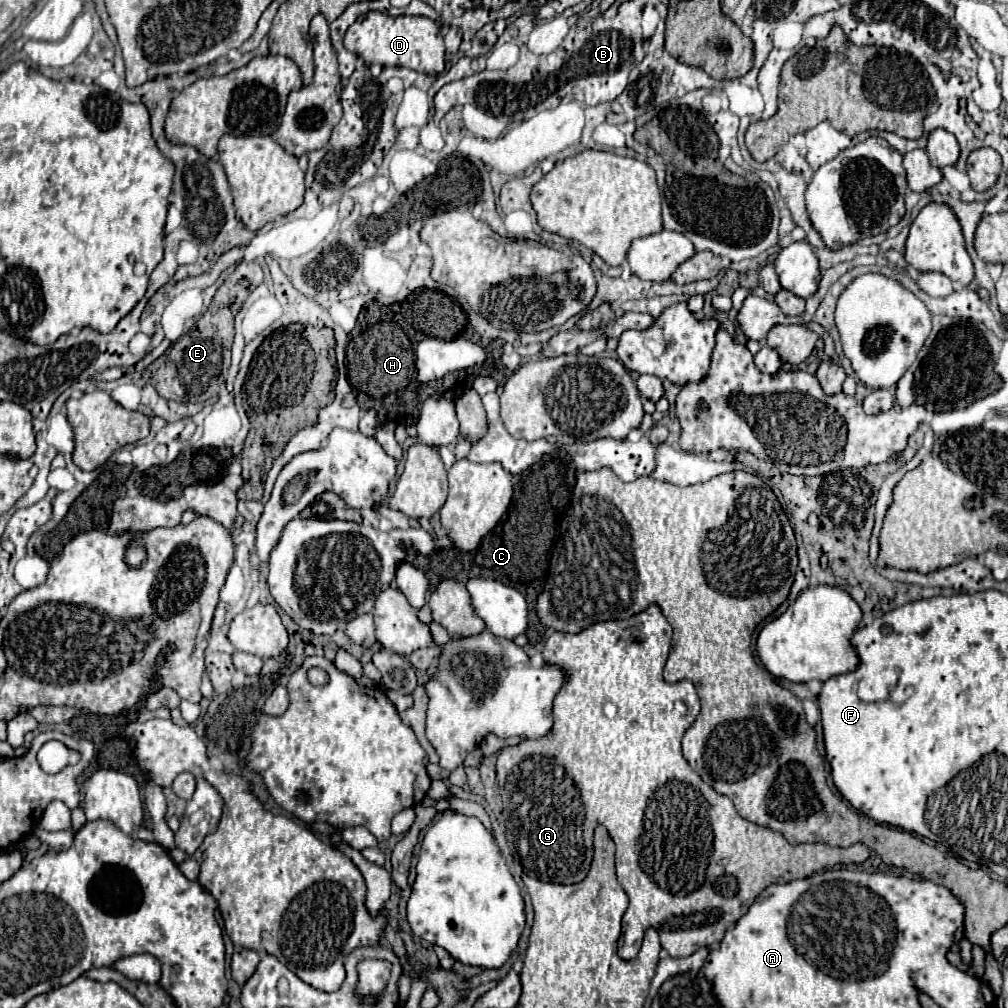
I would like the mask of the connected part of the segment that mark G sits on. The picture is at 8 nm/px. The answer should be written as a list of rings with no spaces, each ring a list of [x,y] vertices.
[[[649,606],[647,610],[643,610],[641,614],[631,616],[629,620],[599,622],[599,624],[589,626],[587,630],[583,630],[579,634],[553,632],[549,636],[547,644],[545,644],[543,658],[545,658],[545,662],[561,666],[565,670],[565,674],[567,674],[567,680],[565,680],[563,688],[559,690],[559,694],[553,700],[555,724],[553,724],[553,730],[551,730],[551,740],[549,740],[549,736],[539,738],[535,742],[533,740],[521,740],[521,744],[517,744],[513,748],[503,748],[499,752],[499,756],[497,756],[497,782],[499,782],[499,790],[501,790],[503,820],[505,820],[505,828],[507,828],[509,850],[511,850],[511,856],[521,864],[523,874],[527,874],[529,878],[537,878],[541,882],[553,882],[553,884],[577,884],[577,882],[581,882],[587,876],[591,858],[593,858],[593,830],[597,828],[597,824],[603,824],[609,830],[609,834],[615,840],[616,846],[615,866],[617,879],[619,884],[623,886],[625,894],[629,896],[629,908],[627,908],[625,916],[622,918],[622,932],[617,947],[618,955],[623,960],[627,960],[627,962],[637,956],[637,952],[641,948],[643,934],[645,934],[647,928],[655,928],[661,934],[661,946],[669,952],[669,956],[673,956],[673,958],[691,956],[701,946],[719,944],[723,940],[727,928],[733,926],[747,912],[747,908],[753,904],[753,900],[769,884],[787,884],[791,880],[807,878],[815,870],[831,868],[831,866],[837,866],[837,864],[857,864],[857,862],[865,862],[869,858],[869,852],[867,852],[867,848],[863,844],[853,844],[849,848],[833,848],[829,844],[791,846],[783,838],[783,834],[773,832],[773,830],[763,828],[763,826],[757,826],[757,824],[741,818],[727,796],[717,794],[709,784],[705,784],[701,780],[701,776],[697,772],[691,770],[691,766],[687,764],[687,760],[681,754],[681,738],[683,738],[685,730],[695,722],[695,718],[699,714],[699,696],[697,696],[695,686],[691,682],[687,682],[687,680],[677,682],[677,684],[667,684],[663,680],[663,666],[665,666],[667,656],[669,656],[671,636],[673,636],[671,624],[665,620],[659,606]]]

